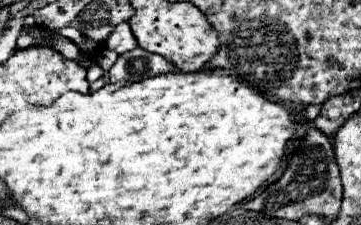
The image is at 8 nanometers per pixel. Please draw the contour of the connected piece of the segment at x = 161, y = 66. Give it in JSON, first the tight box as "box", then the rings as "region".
{"box":[109,47,175,83],"region":[[[137,47],[133,51],[119,55],[115,65],[109,69],[109,75],[111,83],[117,83],[117,81],[141,81],[171,71],[175,71],[175,65],[171,61]]]}

